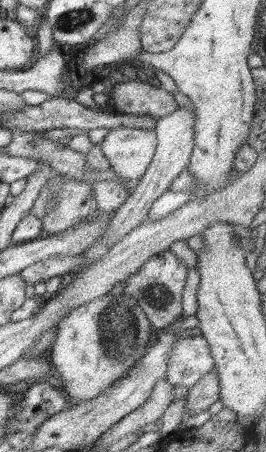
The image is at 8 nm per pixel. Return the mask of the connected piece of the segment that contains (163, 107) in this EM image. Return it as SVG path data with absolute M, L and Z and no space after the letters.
M130 80L110 87L108 93L112 112L150 114L159 118L172 114L178 108L172 93L139 80Z

